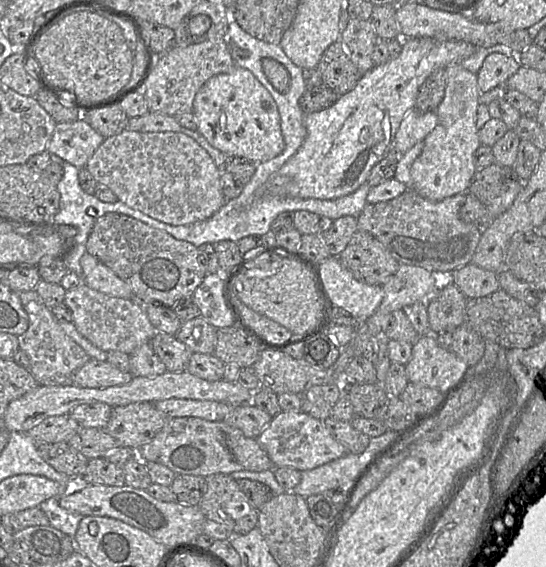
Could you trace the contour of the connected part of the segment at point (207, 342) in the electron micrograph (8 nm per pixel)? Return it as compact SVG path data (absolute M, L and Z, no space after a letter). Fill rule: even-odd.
M200 315L191 320L183 321L176 337L194 353L214 354L217 329Z

